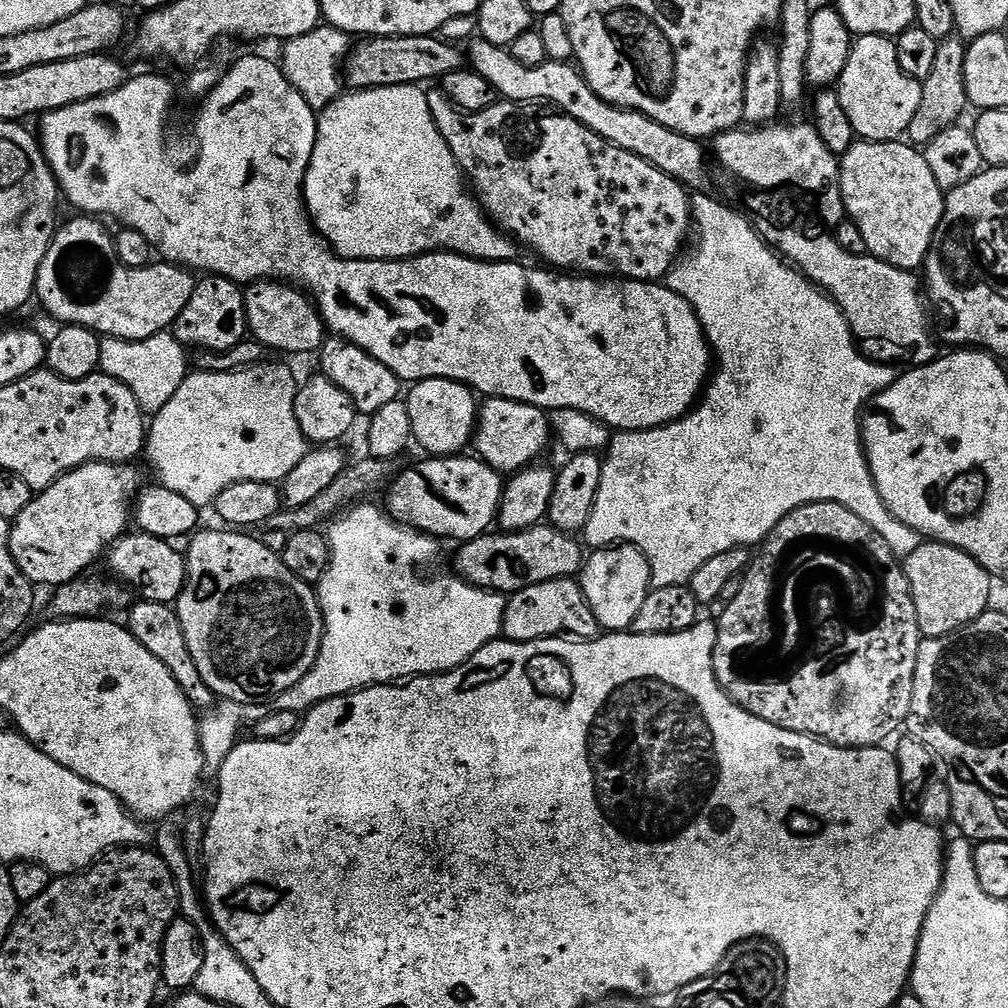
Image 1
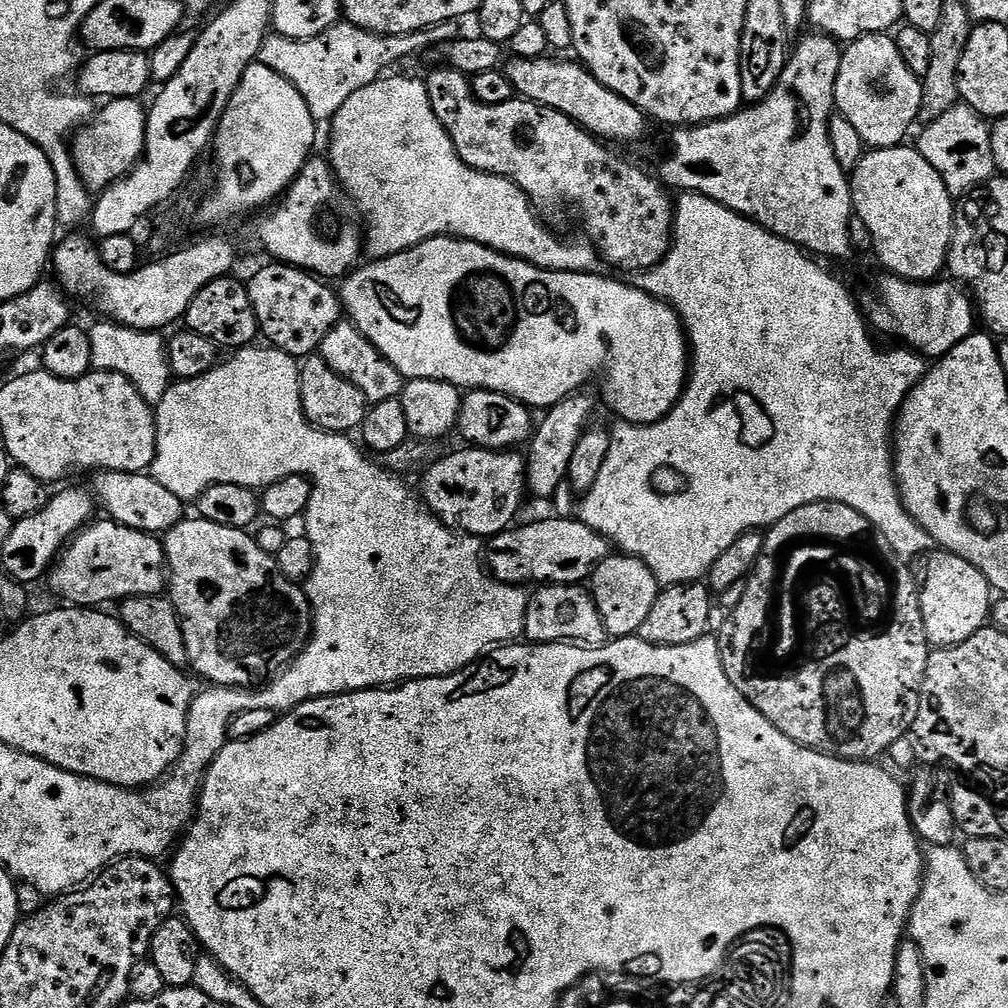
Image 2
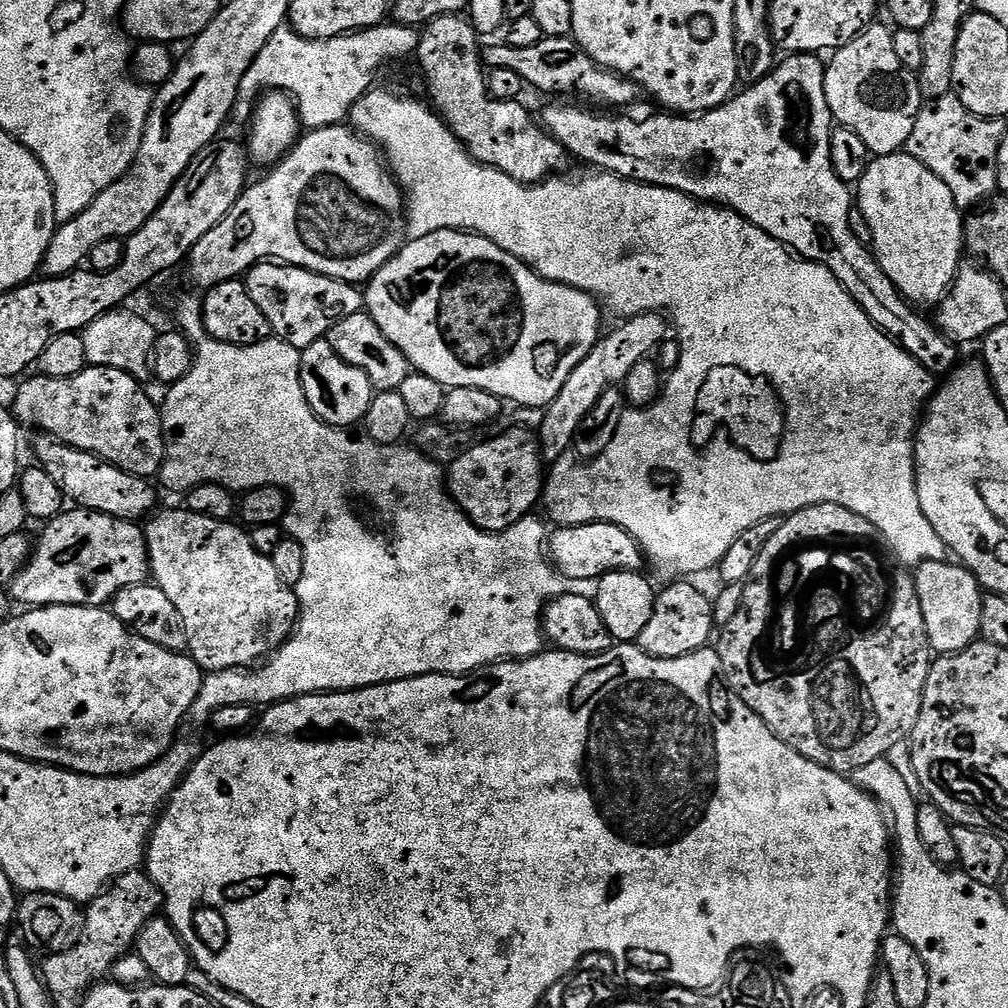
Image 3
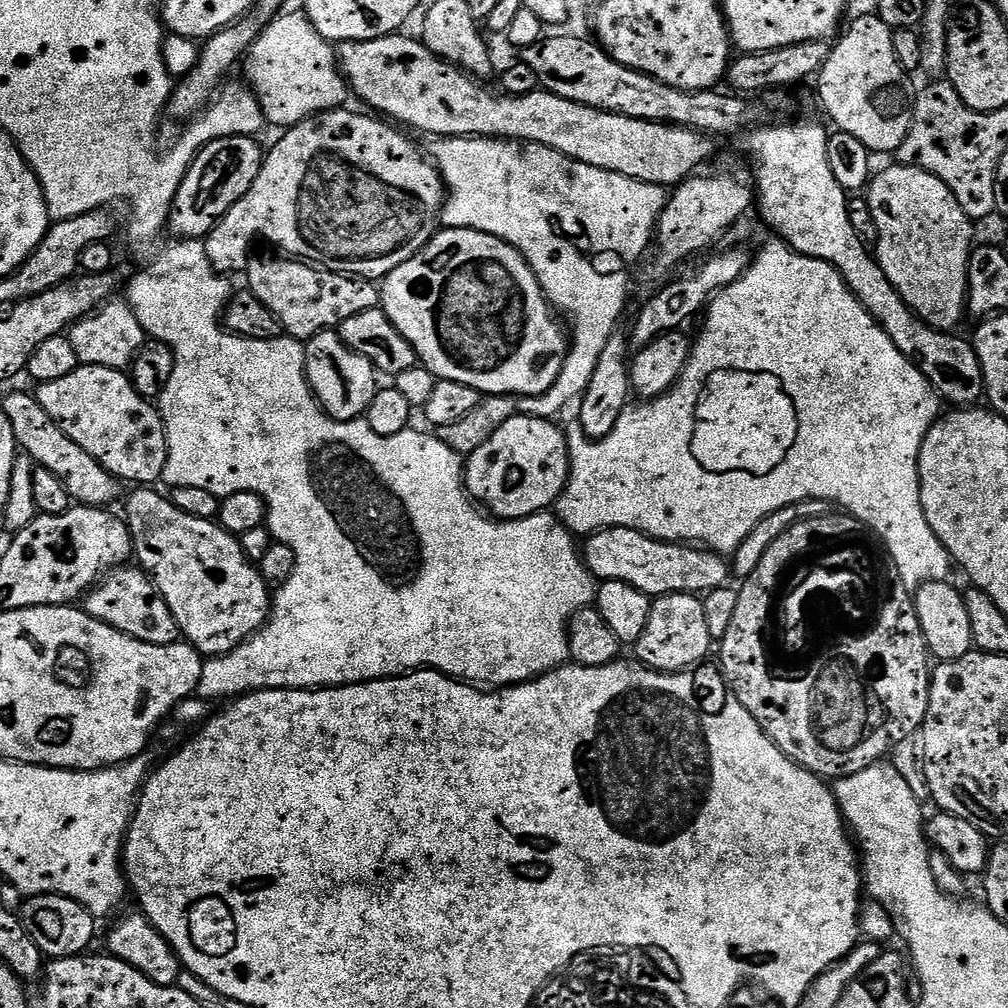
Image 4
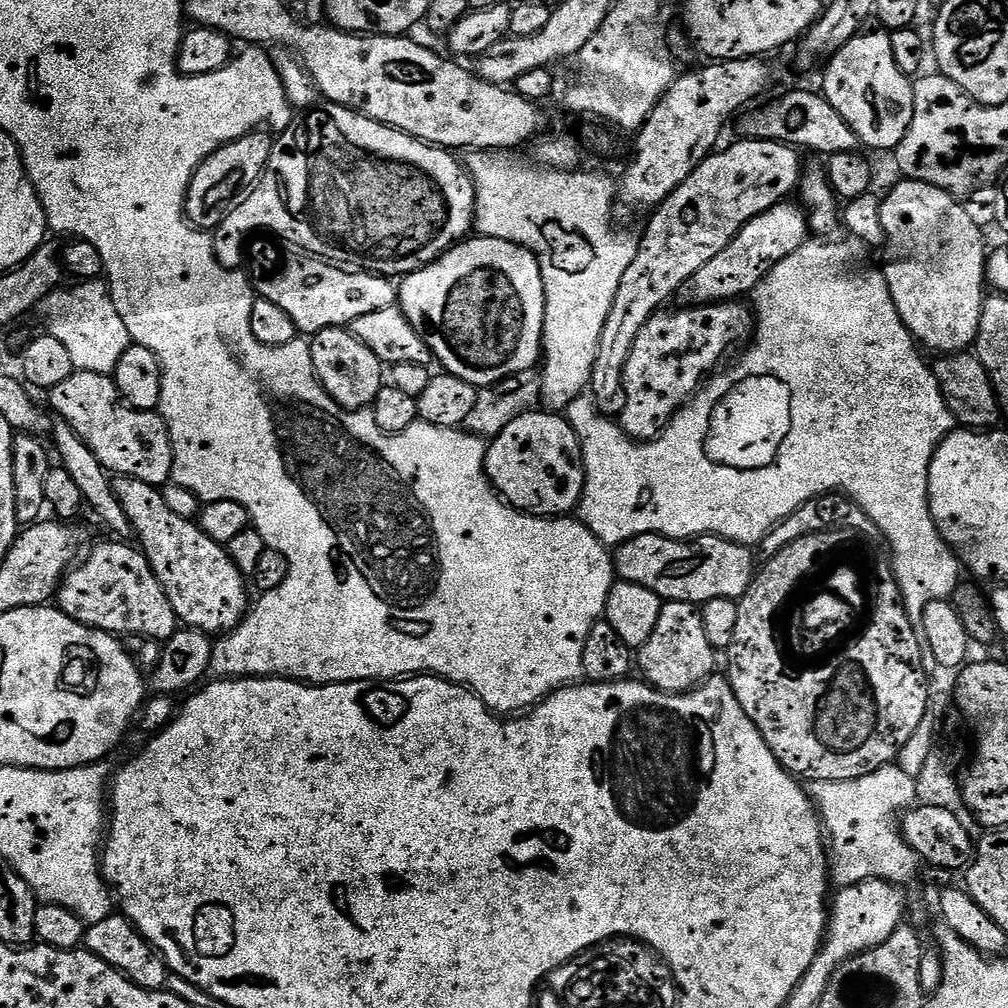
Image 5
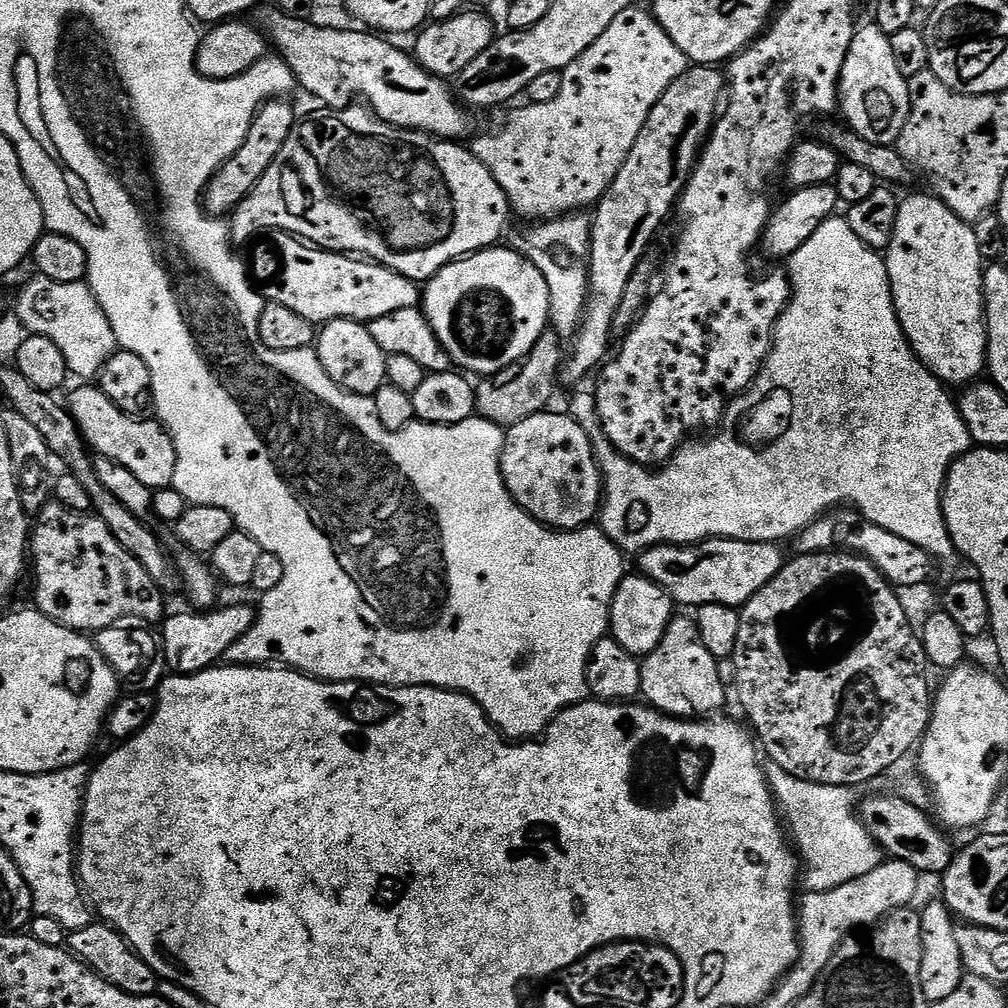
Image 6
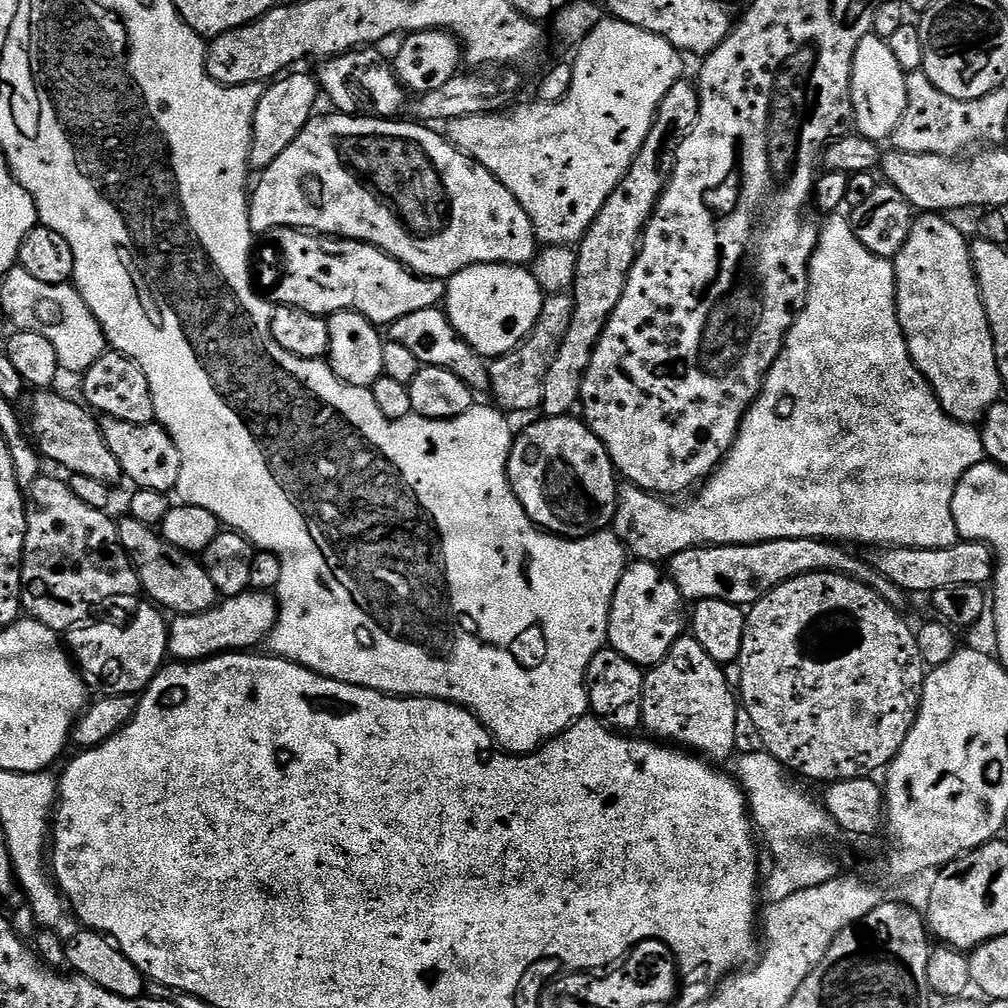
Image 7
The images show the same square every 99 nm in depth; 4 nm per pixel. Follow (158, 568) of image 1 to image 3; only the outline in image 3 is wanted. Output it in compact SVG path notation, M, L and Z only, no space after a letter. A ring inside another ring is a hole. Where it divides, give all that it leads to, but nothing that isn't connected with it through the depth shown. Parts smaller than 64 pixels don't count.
M73 507L54 520L47 521L40 541L35 541L28 557L28 563L10 585L10 596L20 606L49 608L59 604L73 604L84 608L99 608L107 605L122 590L135 584L143 584L149 579L149 561L144 533L132 522L116 519L114 516L101 517L98 512L89 512L86 508Z

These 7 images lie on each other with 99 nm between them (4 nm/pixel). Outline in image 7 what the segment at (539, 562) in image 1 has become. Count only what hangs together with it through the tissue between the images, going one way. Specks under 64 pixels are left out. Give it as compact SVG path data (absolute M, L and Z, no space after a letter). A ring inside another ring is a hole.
M794 538L793 540L764 540L761 544L713 544L682 550L674 554L667 561L666 571L672 577L678 590L684 596L685 601L695 602L698 600L725 600L731 604L751 606L762 597L772 592L780 583L793 580L794 577L806 575L808 572L841 572L844 576L851 576L853 580L870 586L886 602L890 602L897 610L903 609L906 594L894 581L886 578L877 568L873 568L867 559L859 560L852 552L847 552L847 547L836 542L815 540L814 538Z

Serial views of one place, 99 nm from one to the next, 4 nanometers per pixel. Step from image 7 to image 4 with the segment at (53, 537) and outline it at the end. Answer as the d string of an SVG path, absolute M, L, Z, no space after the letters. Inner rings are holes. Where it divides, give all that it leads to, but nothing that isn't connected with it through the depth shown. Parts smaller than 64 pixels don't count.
M125 566L108 573L83 597L82 607L98 622L147 644L174 644L181 639L180 628L174 614L170 614L170 606L166 606L166 598L162 598L151 576L139 566Z

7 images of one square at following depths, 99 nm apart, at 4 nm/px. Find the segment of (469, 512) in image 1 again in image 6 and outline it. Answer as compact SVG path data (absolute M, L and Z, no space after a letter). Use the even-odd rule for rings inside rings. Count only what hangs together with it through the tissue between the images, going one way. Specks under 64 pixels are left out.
M545 410L513 424L504 434L500 473L519 508L553 530L571 530L591 525L597 519L604 495L604 482L592 449L592 439L571 414Z

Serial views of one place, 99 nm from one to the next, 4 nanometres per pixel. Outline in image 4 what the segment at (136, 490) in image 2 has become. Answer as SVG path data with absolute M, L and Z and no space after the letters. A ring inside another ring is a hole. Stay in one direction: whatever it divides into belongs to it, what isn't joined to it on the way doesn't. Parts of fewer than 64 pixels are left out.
M31 391L10 393L2 404L2 411L10 422L10 430L14 430L17 449L29 456L36 468L50 470L50 474L54 474L62 482L62 486L66 486L77 505L107 509L112 506L108 504L119 498L121 481L111 476L93 456L86 454L86 450L78 446L78 442L70 439L59 424L54 422L54 418L50 418L50 414L42 410Z

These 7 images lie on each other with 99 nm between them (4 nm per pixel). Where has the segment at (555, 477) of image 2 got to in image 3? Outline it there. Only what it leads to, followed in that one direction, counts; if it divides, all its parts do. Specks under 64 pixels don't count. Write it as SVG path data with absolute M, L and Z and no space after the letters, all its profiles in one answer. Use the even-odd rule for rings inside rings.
M641 312L625 319L621 324L624 325L614 329L609 336L607 333L590 350L590 354L586 354L586 358L582 358L582 362L574 366L570 378L566 378L566 386L558 390L558 398L554 398L554 402L543 409L538 444L545 461L554 462L569 451L581 430L582 418L586 418L586 414L594 410L594 402L598 402L598 398L602 398L602 394L606 394L609 388L627 381L634 366L645 363L651 357L648 355L651 352L653 355L669 339L669 321L659 312Z

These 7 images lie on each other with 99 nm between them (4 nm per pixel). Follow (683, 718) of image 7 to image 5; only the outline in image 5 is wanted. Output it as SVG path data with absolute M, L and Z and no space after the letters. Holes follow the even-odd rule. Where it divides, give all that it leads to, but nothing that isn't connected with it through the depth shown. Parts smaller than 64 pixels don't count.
M670 600L661 603L654 634L650 634L650 638L646 638L646 642L638 650L638 672L640 668L639 675L652 687L663 692L691 692L699 688L717 671L716 656L718 656L717 649L712 648L710 641L706 639L700 608L690 602Z

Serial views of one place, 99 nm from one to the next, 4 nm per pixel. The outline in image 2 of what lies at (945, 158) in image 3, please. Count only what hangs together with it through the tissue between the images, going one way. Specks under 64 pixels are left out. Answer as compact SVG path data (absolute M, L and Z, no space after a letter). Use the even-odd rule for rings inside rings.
M957 104L922 131L916 149L942 178L949 196L962 198L995 175L989 123L967 105Z

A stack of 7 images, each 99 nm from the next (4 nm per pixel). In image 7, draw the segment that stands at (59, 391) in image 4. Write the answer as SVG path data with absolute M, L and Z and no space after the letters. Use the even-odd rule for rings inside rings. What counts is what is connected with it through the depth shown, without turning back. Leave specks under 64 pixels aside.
M105 419L102 427L106 446L110 446L110 454L118 458L121 473L125 477L129 476L136 488L166 493L175 489L178 474L182 474L182 458L178 454L178 446L174 446L174 438L170 438L170 434L159 423L131 424Z

